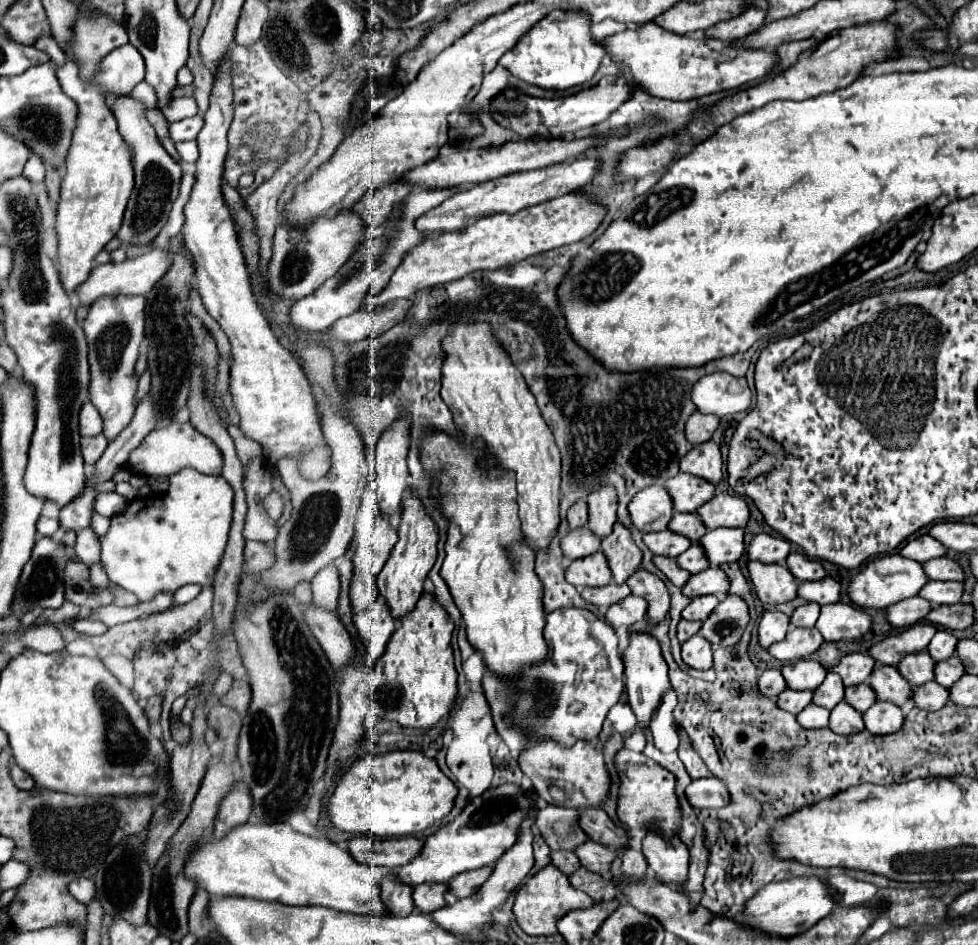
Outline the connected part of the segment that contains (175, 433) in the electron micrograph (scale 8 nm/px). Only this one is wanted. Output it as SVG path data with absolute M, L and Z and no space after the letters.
M173 421L163 429L151 431L147 439L143 439L143 443L131 453L127 465L133 469L133 472L143 475L173 475L185 467L205 475L221 475L223 459L217 447L213 445L213 441L201 435L191 423Z

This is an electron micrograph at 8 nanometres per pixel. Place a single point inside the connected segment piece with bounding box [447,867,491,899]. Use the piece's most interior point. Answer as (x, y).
(461, 886)

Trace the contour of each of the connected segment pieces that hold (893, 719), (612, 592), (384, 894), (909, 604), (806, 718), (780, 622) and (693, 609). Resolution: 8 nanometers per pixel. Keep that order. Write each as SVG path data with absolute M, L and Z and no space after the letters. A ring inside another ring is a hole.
M885 701L873 703L865 713L863 713L865 729L871 731L873 735L889 735L901 729L905 717L901 707Z
M609 583L605 587L585 587L581 589L581 597L587 603L593 603L597 607L611 607L615 603L619 603L621 599L625 599L629 595L629 587L627 585L617 585L617 583Z
M389 873L383 879L381 885L381 901L387 909L389 917L405 917L409 913L413 913L413 899L411 899L411 887L397 883L393 879L389 879Z
M909 597L905 601L897 601L885 609L887 621L893 627L911 627L925 619L931 605L921 597ZM905 623L905 625L903 625Z
M809 705L805 707L799 715L797 715L797 723L805 729L821 729L827 727L829 723L829 711L825 707L817 707L817 705Z
M765 611L761 621L759 621L759 645L763 649L767 649L771 643L777 643L781 639L785 639L785 633L789 629L789 617L785 613L779 611Z
M703 595L703 597L695 597L685 609L683 609L683 619L687 621L705 621L711 611L717 607L719 599L715 595Z

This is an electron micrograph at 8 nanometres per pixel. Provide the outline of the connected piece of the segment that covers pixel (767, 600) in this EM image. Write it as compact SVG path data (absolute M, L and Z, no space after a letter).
M749 561L747 575L755 589L755 595L765 605L779 605L797 597L797 579L785 565Z

